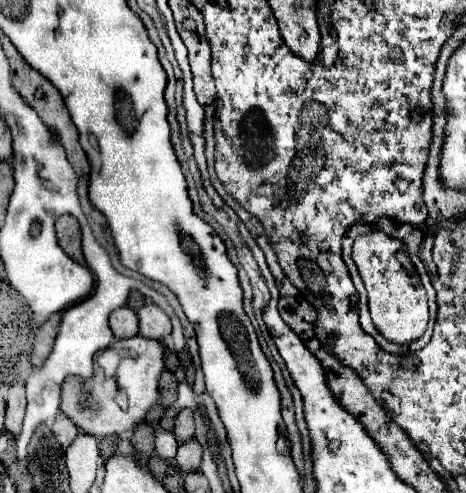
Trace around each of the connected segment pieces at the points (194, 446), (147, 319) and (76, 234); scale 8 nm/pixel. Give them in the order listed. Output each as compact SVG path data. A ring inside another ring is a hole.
M195 438L189 440L187 444L181 444L181 446L179 446L179 452L177 452L177 456L175 456L177 468L179 468L183 474L199 470L201 452L203 452L203 450L201 450L201 446L199 446L199 442L197 442Z
M147 304L143 306L139 312L139 334L143 338L151 338L151 340L163 340L165 336L171 334L171 322L167 318L167 314L157 308L155 304Z
M59 216L55 222L55 230L59 246L67 250L67 256L71 256L73 260L83 260L79 222L73 216Z

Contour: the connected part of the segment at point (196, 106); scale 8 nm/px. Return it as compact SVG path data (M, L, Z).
M185 94L185 118L187 118L187 128L189 128L189 140L191 140L191 146L193 146L193 152L195 152L195 160L199 164L199 170L201 170L201 178L203 178L203 188L207 190L207 194L211 198L215 198L217 204L221 204L223 200L217 196L215 188L211 186L209 178L207 178L207 170L205 170L205 156L203 156L203 146L205 146L205 140L203 140L203 106L195 100L195 94Z

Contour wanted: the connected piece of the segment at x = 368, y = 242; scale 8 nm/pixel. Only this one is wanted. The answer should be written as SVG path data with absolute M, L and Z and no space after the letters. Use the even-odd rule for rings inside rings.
M373 228L367 236L359 236L353 244L353 262L359 268L363 284L369 294L369 310L375 328L393 344L409 344L423 336L429 322L427 294L421 284L413 284L413 278L399 262L397 252L403 250L403 244L389 238L387 234Z

